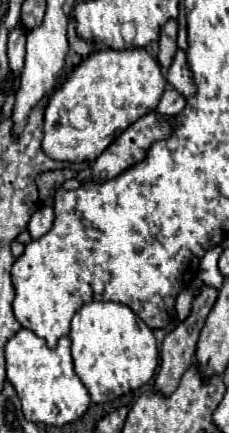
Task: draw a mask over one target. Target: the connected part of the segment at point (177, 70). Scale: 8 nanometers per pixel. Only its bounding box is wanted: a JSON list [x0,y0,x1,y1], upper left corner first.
[167,51,195,97]

